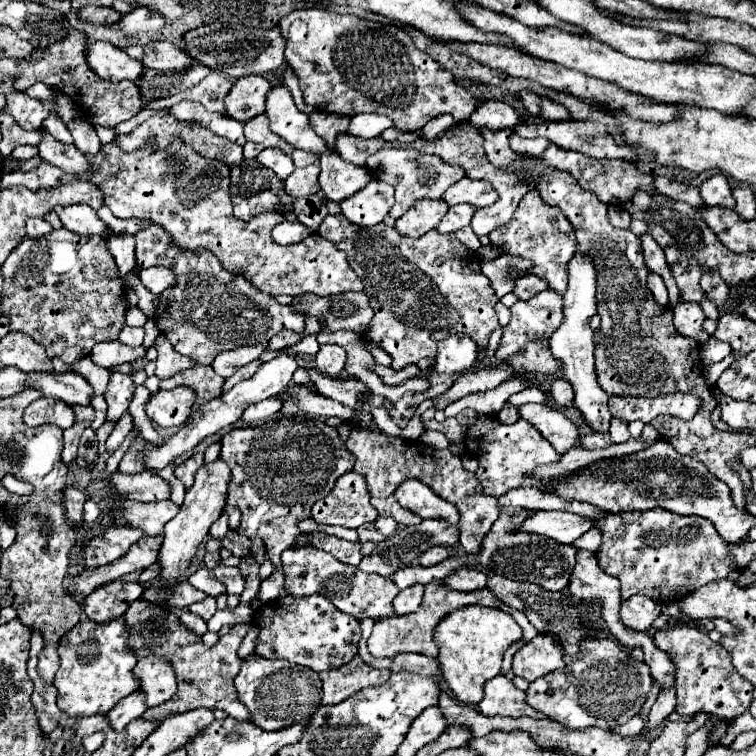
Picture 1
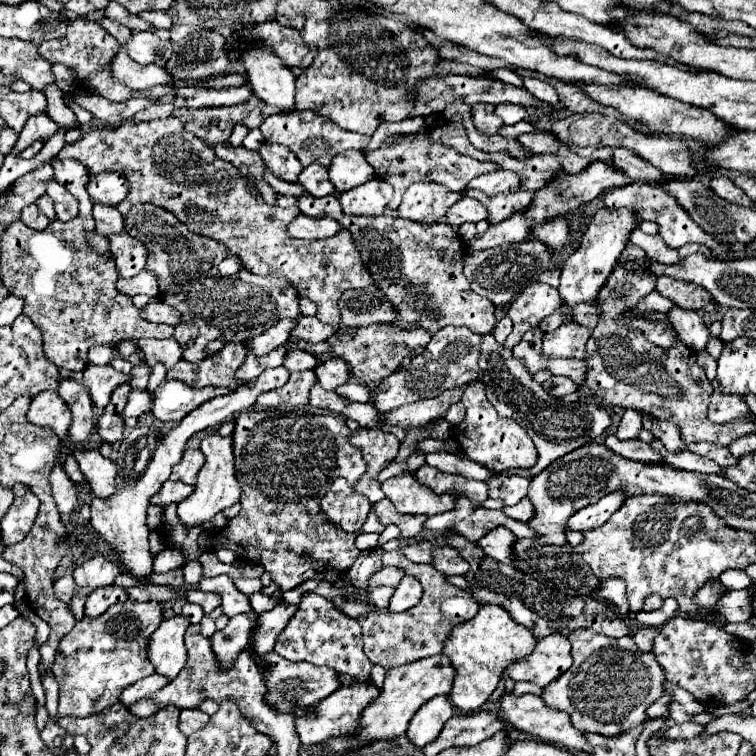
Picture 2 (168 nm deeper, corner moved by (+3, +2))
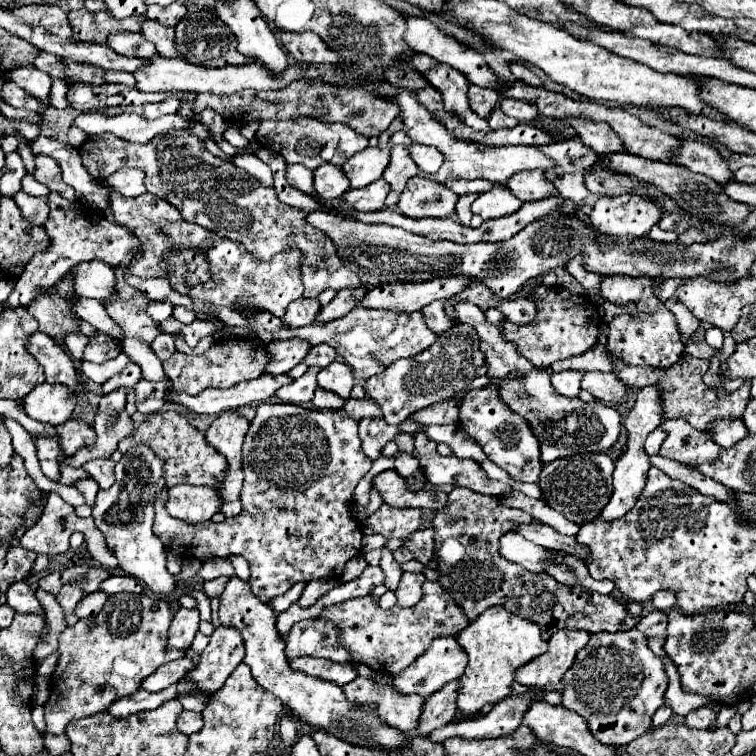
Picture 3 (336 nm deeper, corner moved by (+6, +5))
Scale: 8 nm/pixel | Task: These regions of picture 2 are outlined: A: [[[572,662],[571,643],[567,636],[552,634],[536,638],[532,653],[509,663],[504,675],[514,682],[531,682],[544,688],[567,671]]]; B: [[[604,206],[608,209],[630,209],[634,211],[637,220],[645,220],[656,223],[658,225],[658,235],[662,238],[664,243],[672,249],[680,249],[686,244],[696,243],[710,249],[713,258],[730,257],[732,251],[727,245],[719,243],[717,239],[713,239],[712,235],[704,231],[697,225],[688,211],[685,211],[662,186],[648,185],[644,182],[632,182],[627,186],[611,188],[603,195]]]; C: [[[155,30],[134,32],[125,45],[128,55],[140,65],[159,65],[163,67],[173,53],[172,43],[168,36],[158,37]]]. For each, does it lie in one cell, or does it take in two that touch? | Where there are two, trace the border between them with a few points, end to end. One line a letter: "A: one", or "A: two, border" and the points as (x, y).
A: one
B: one
C: one

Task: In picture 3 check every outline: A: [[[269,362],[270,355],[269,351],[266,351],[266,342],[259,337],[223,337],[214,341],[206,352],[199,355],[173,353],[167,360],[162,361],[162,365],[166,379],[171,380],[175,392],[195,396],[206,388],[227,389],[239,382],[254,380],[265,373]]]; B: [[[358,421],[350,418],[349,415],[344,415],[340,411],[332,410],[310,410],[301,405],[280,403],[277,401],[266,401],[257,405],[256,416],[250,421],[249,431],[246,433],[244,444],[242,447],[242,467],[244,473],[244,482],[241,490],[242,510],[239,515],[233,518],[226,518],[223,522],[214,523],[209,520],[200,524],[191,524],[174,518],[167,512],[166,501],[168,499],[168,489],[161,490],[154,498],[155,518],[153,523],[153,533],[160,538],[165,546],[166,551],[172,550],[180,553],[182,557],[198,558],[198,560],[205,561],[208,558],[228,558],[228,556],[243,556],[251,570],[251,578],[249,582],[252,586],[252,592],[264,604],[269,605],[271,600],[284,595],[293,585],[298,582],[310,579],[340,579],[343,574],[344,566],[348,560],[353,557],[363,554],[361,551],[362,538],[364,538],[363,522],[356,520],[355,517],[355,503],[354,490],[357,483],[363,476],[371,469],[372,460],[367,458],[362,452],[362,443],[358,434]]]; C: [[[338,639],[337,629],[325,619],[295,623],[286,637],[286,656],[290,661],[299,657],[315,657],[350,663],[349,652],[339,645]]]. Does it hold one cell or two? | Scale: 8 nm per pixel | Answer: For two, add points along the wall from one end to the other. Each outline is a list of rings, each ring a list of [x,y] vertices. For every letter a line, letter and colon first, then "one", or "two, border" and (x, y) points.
A: one
B: one
C: one

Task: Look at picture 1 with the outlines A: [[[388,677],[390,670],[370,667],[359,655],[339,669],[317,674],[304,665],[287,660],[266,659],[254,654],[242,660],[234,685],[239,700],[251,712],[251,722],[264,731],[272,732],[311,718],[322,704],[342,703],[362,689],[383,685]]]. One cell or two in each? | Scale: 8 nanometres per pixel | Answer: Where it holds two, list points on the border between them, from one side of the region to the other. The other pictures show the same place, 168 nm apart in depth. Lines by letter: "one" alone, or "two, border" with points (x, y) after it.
A: two, border (319, 674), (322, 689), (322, 703)

